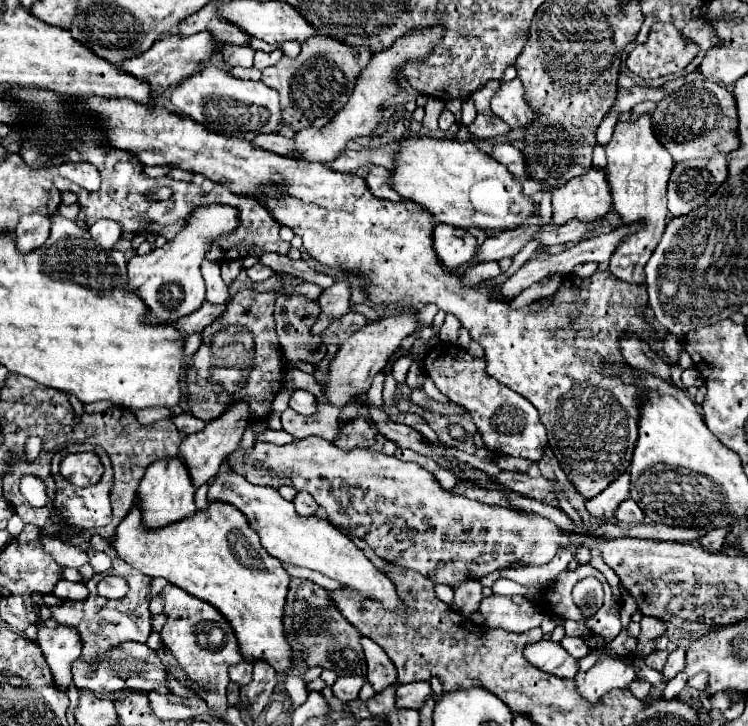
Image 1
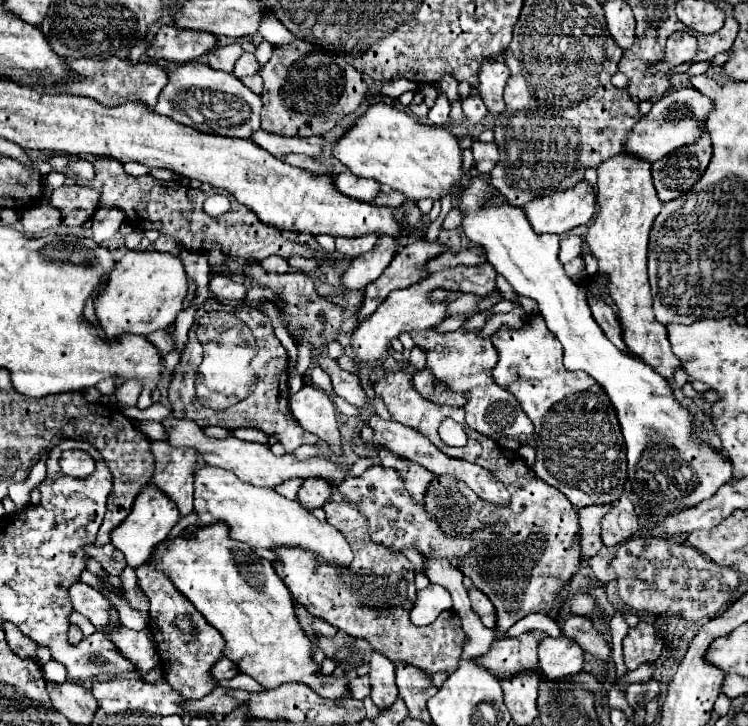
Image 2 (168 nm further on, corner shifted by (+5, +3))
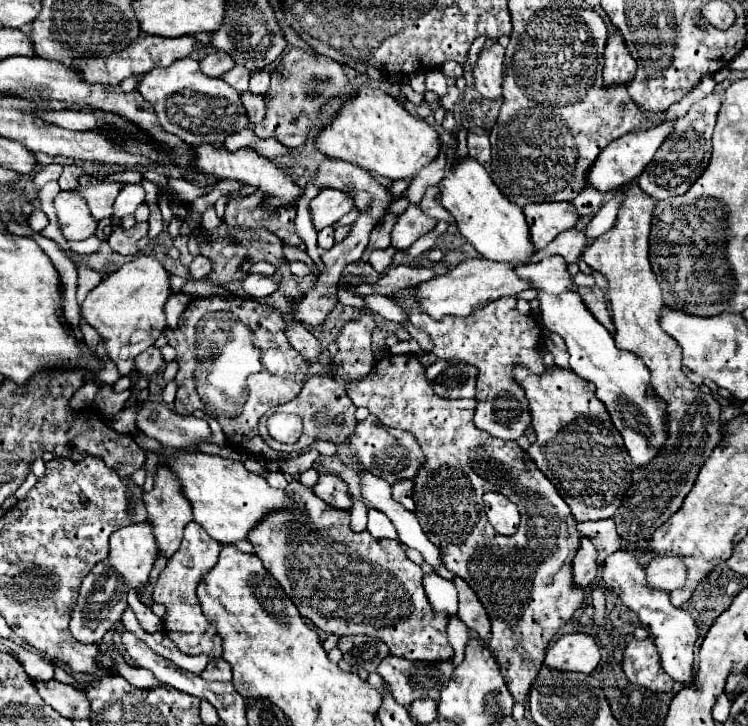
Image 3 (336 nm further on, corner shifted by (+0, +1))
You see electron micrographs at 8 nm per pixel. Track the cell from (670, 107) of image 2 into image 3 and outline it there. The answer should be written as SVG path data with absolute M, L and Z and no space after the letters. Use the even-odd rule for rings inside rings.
M664 122L664 124L658 124L644 132L630 132L614 142L610 142L610 146L606 146L606 150L602 150L602 154L598 154L594 166L590 166L590 172L586 176L586 186L592 186L594 190L606 194L606 192L618 190L624 184L630 184L634 178L638 178L642 174L646 164L652 160L654 152L660 148L660 144L672 132L674 124L676 122Z

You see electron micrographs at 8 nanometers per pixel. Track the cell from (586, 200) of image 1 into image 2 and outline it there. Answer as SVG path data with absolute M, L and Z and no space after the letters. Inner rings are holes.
M579 180L573 188L567 188L565 192L553 192L549 196L543 196L543 198L535 198L531 202L527 202L523 206L533 230L537 234L545 234L545 232L553 232L553 234L567 234L571 232L573 228L577 226L585 226L589 224L589 220L593 218L595 214L595 206L597 206L597 200L595 200L595 188L587 182L587 180Z

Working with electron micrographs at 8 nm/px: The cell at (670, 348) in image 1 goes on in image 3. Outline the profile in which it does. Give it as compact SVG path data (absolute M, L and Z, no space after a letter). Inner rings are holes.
M632 182L626 188L626 200L620 206L614 226L596 238L582 256L592 270L602 272L608 280L616 346L636 354L646 364L650 370L652 392L666 404L666 446L662 446L654 462L632 470L632 484L626 490L626 498L612 516L618 536L626 542L648 540L654 530L682 506L686 494L696 482L702 462L706 462L718 444L718 430L722 430L722 406L716 398L704 398L700 388L686 378L682 370L682 348L658 326L664 302L658 280L648 262L648 234L654 204L654 198L644 194L636 182Z

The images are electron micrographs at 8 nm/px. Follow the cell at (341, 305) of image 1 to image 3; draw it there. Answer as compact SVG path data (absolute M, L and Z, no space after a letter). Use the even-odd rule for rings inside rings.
M410 204L402 216L398 216L398 222L392 230L392 246L398 250L406 250L412 246L422 234L432 232L436 228L438 220L428 218L420 204Z

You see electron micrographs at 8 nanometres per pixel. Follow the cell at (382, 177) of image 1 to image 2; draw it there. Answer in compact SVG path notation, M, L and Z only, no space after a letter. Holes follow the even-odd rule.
M349 170L335 176L335 186L343 194L363 200L363 202L371 202L373 198L377 198L377 192L381 192L381 186L375 180L353 176L353 172L349 172Z

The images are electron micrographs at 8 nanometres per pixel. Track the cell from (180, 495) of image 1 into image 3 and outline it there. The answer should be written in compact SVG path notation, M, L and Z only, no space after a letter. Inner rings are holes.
M148 522L132 524L112 534L110 554L106 562L98 562L98 566L90 570L90 574L82 580L82 586L80 586L80 596L70 620L70 632L78 642L100 644L102 636L110 630L110 626L114 626L114 622L120 622L128 606L126 594L148 582L148 574L158 556L156 552L158 552L158 546L152 534L152 526Z

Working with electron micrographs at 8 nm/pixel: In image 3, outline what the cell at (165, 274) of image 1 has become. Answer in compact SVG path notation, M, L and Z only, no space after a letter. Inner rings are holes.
M136 256L118 272L112 272L96 286L80 306L80 316L98 330L104 340L108 358L116 364L120 376L128 376L134 368L134 358L150 348L166 328L164 304L172 296L168 286L170 274L152 256Z

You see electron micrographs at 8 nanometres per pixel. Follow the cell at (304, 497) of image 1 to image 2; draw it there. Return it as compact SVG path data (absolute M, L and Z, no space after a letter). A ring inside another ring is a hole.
M309 478L299 488L297 500L307 510L313 510L313 508L321 508L329 500L329 496L331 496L331 486L325 480L321 480L321 478Z

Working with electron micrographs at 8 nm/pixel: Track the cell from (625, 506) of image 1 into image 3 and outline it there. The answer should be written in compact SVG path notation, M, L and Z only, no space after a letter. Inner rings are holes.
M612 518L598 520L598 522L582 522L578 524L578 532L584 538L590 538L592 544L598 550L598 566L604 564L606 556L620 550L624 546L624 540L616 534L616 524Z

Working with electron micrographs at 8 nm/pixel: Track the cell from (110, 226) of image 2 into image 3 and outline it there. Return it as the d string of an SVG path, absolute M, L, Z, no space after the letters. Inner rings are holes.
M126 184L122 188L122 192L118 194L116 198L116 204L114 204L114 220L120 222L122 216L126 214L134 214L134 210L144 202L144 188L142 184Z

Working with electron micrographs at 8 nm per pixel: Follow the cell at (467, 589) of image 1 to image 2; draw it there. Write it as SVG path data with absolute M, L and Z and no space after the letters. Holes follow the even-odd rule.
M429 584L425 590L417 592L417 600L411 610L411 622L415 626L427 626L439 616L439 612L449 608L451 608L449 590L441 588L439 584Z

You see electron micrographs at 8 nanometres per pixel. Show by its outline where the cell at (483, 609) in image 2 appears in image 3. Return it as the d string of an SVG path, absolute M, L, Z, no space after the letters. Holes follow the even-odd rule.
M454 576L452 582L458 590L458 618L470 630L474 630L480 638L488 640L490 638L490 620L488 620L488 614L486 614L484 606L480 604L480 600L472 592L472 588L462 578Z

